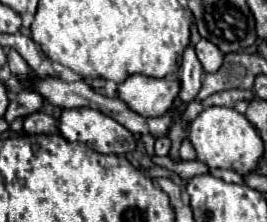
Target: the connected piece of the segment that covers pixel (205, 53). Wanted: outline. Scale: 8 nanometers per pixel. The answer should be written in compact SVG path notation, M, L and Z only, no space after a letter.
M200 39L200 41L194 45L194 49L196 49L196 55L198 55L198 59L200 59L200 63L202 63L202 67L204 67L206 73L218 71L218 67L222 65L224 55L220 53L220 49L218 49L214 43L210 43L210 41L206 41L206 39Z

